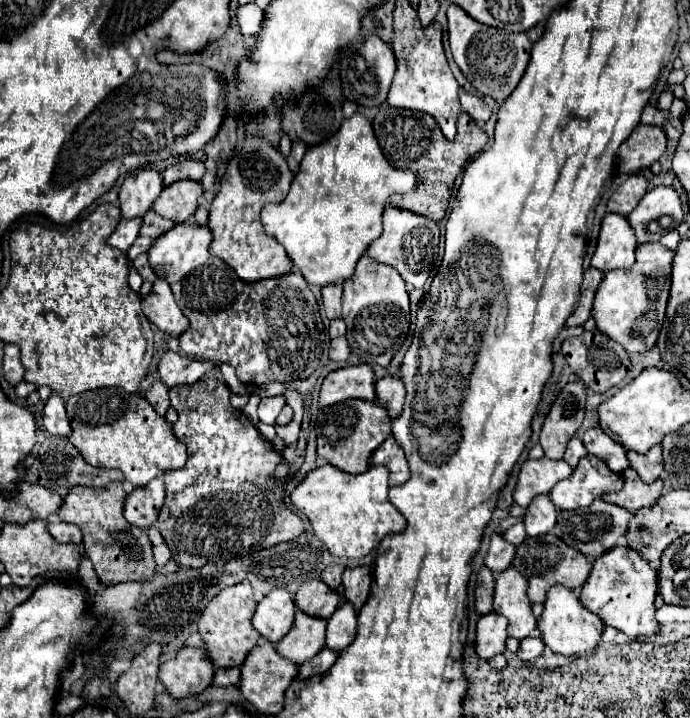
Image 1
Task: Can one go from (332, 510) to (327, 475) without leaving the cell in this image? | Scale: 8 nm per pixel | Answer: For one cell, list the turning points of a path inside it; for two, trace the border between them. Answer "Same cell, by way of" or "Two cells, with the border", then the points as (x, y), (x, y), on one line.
Same cell, by way of (333, 493)

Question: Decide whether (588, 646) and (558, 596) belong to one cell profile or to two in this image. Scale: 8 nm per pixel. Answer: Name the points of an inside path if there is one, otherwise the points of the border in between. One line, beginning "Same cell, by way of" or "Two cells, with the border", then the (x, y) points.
Same cell, by way of (590, 644), (578, 621)

